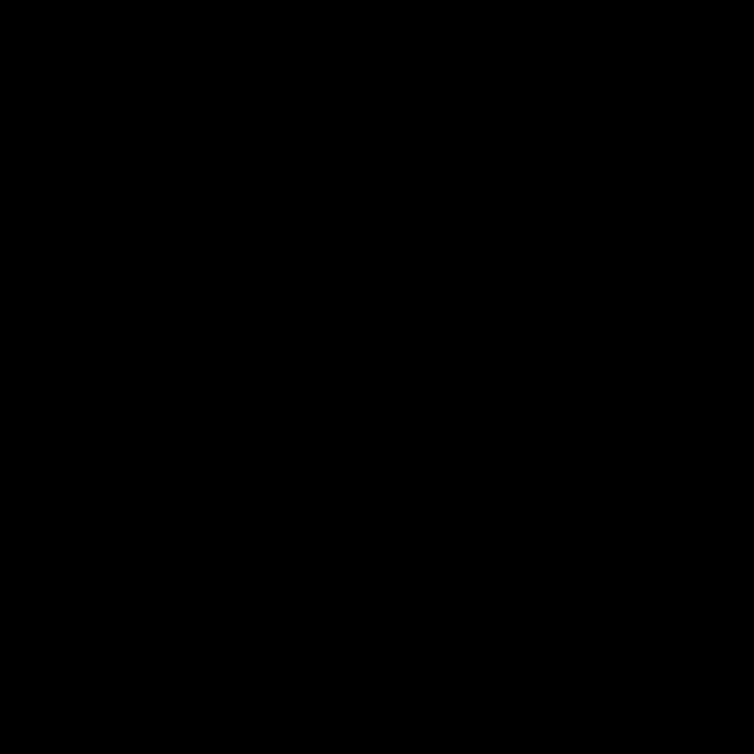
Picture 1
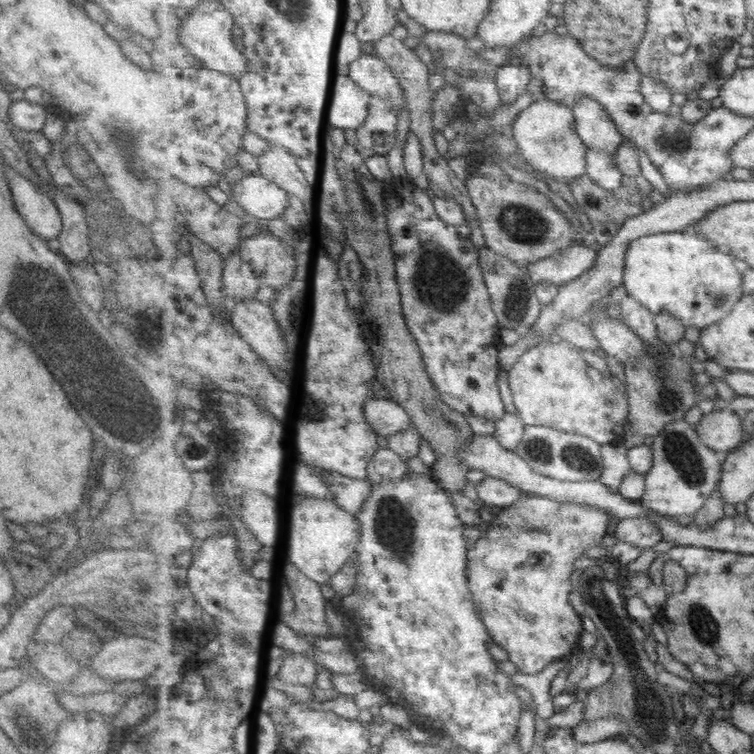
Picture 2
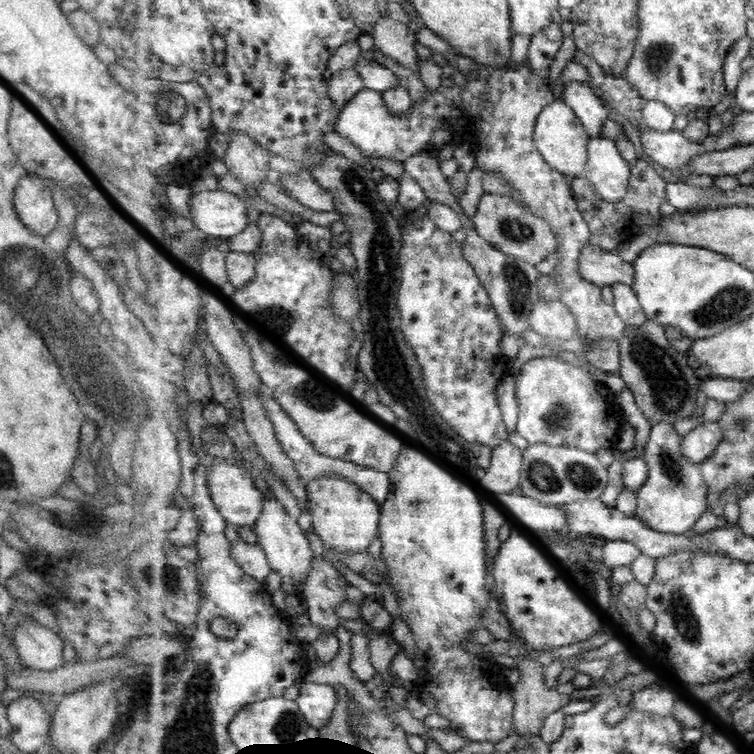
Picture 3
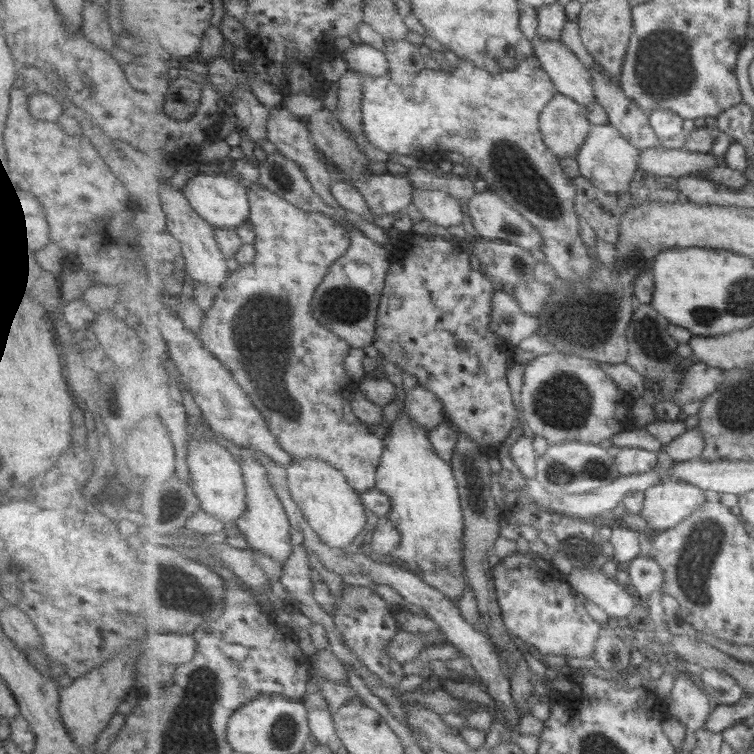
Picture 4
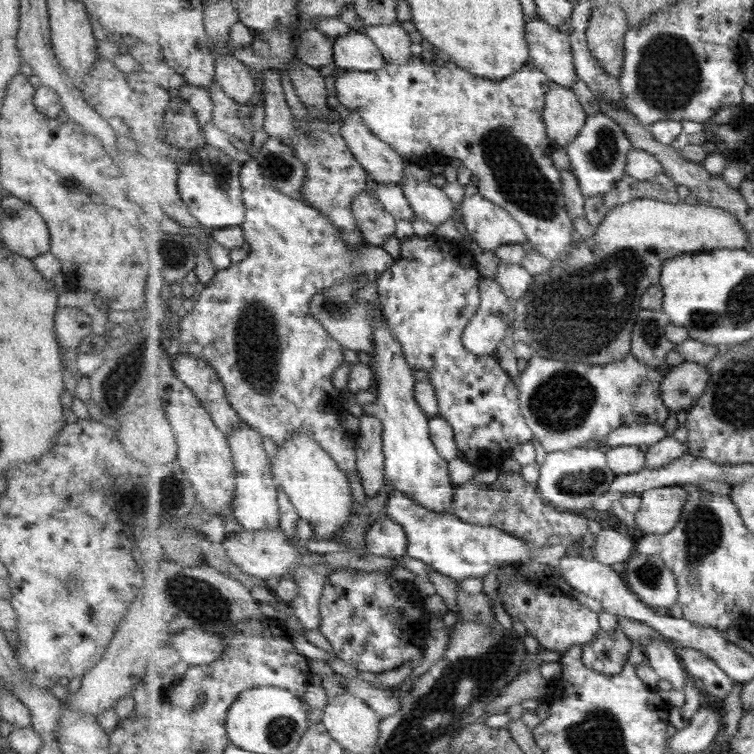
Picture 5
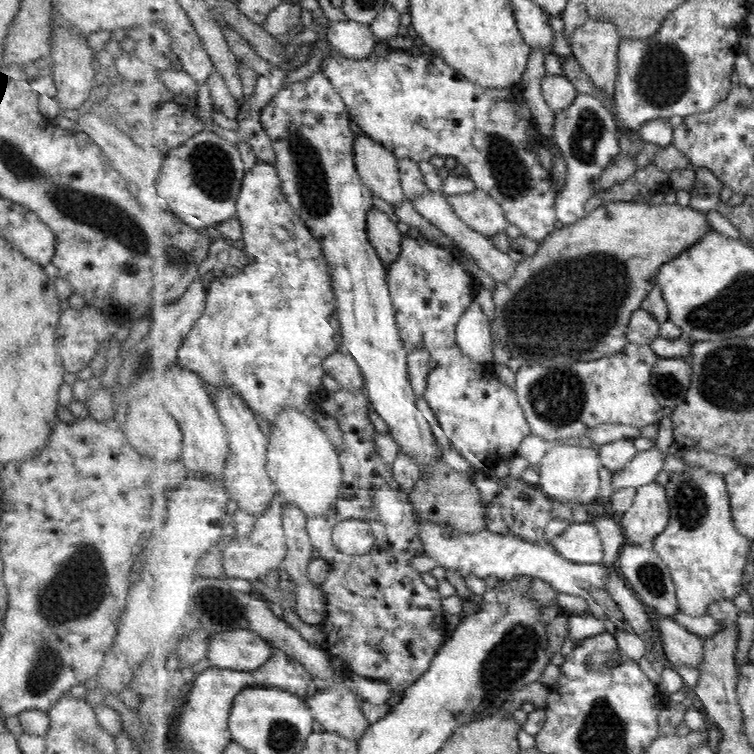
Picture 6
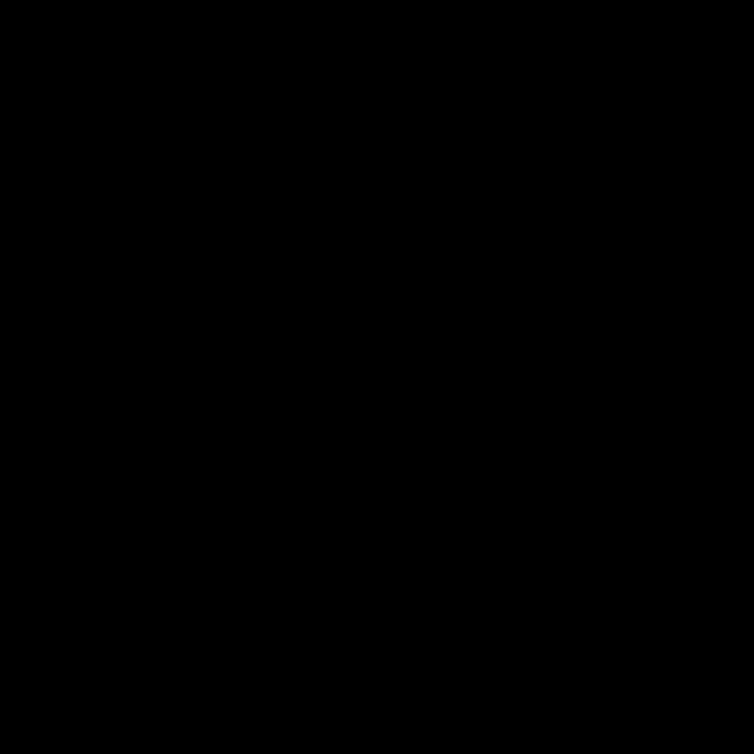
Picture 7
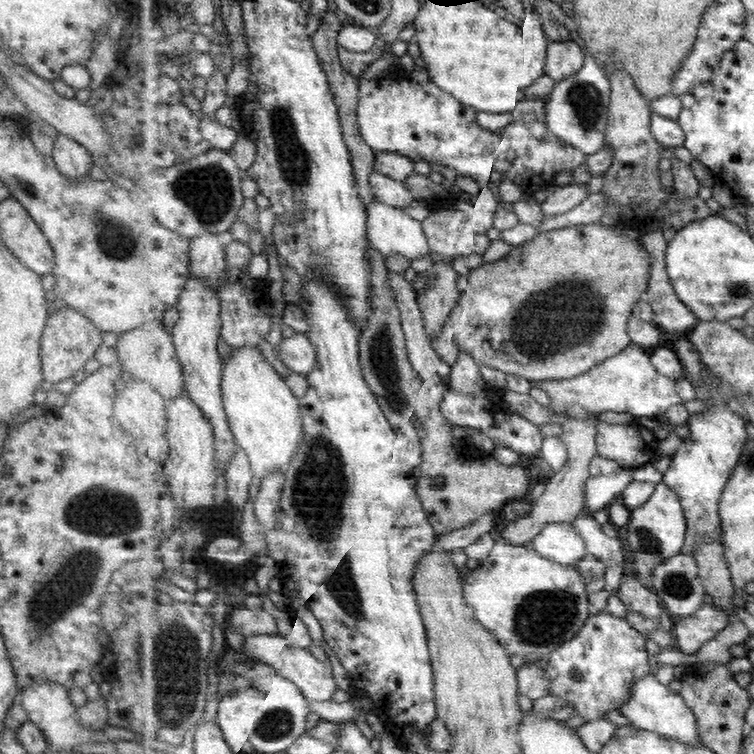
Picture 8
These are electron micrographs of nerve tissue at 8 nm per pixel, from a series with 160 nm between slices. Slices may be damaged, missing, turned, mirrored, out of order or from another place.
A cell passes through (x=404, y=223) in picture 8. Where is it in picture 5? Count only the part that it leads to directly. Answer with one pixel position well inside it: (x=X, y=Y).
(x=387, y=168)

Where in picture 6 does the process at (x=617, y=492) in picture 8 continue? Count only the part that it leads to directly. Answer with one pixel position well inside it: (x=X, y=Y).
(x=645, y=468)

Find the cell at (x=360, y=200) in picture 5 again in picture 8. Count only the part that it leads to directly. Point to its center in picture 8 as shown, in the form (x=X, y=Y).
(x=428, y=362)

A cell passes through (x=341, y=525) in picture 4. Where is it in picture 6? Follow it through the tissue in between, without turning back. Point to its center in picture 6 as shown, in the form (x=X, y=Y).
(x=302, y=458)

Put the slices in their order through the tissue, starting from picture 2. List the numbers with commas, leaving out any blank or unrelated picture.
2, 3, 4, 5, 6, 8

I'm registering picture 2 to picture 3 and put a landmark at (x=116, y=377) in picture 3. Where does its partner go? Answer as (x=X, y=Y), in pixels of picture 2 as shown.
(x=121, y=386)

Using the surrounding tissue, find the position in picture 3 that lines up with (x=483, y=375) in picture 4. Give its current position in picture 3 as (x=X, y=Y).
(x=473, y=387)

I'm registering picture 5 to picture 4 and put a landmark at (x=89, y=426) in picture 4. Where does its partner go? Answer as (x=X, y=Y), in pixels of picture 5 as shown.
(x=89, y=426)

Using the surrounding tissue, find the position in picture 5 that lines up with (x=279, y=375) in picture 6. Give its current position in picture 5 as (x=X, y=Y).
(x=273, y=370)

